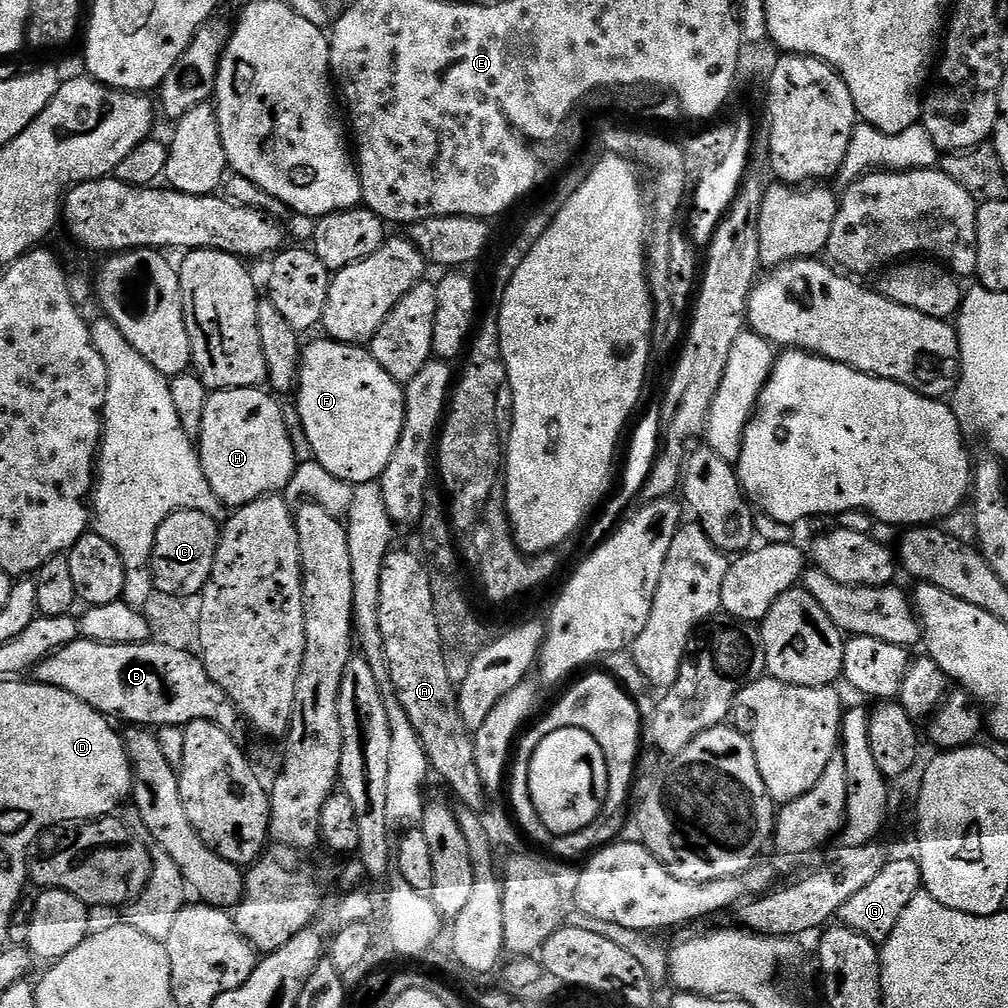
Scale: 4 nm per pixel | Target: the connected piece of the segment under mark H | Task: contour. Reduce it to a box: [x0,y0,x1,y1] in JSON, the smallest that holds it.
[198,387,296,509]

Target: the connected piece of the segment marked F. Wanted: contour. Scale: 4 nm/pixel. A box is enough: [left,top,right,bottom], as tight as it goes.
[294,338,404,486]

